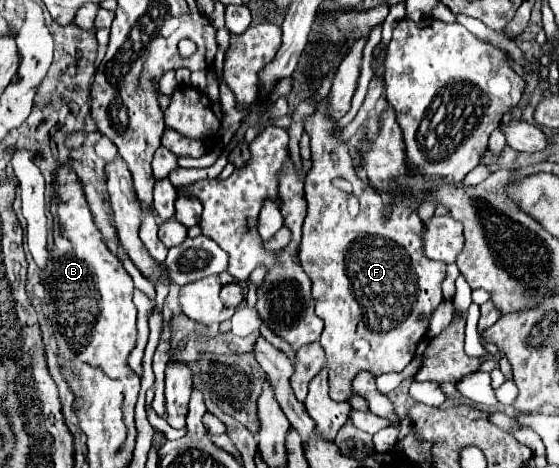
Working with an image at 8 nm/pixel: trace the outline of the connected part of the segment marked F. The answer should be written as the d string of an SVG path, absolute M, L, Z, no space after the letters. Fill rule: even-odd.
M323 97L321 101L315 103L315 111L313 115L305 117L303 119L303 125L305 125L305 131L309 133L311 137L311 161L313 161L313 167L309 169L307 177L305 177L305 199L307 199L307 219L303 223L303 241L301 241L301 249L299 249L299 259L301 259L301 267L303 271L309 275L309 279L313 281L313 299L317 303L317 315L325 321L325 329L321 333L321 347L325 349L325 355L327 355L327 371L329 371L329 395L331 399L335 401L347 401L347 397L351 395L351 379L355 377L355 373L359 371L371 371L373 375L381 375L381 373L389 373L389 371L403 371L411 359L415 357L415 349L417 349L417 343L427 335L427 327L429 327L429 319L433 315L433 311L439 307L439 303L443 301L443 291L441 291L441 285L443 285L443 279L445 279L445 269L447 265L443 261L433 261L425 255L423 251L423 231L425 231L425 225L423 221L419 219L415 207L407 207L407 203L393 203L393 207L389 207L389 213L385 211L385 203L381 199L381 195L377 191L373 191L371 187L363 187L363 181L361 177L357 175L355 171L355 165L353 165L353 159L349 155L349 145L341 139L341 127L339 123L329 115L329 97ZM333 179L347 179L351 183L351 189L341 189L333 183Z

